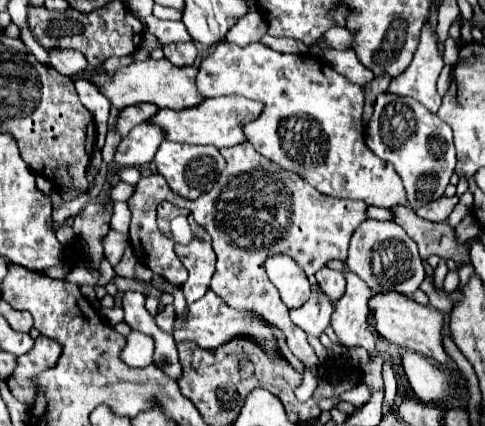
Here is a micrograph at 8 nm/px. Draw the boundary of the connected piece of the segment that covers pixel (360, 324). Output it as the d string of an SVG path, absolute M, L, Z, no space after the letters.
M346 273L346 283L346 293L332 315L332 329L344 347L356 345L374 351L374 333L368 325L368 299L372 291L354 273Z

